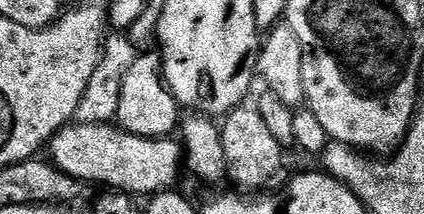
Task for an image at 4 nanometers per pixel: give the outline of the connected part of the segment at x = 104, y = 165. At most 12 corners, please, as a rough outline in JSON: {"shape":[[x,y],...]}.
{"shape":[[76,121],[48,143],[78,182],[134,197],[176,185],[183,148]]}

